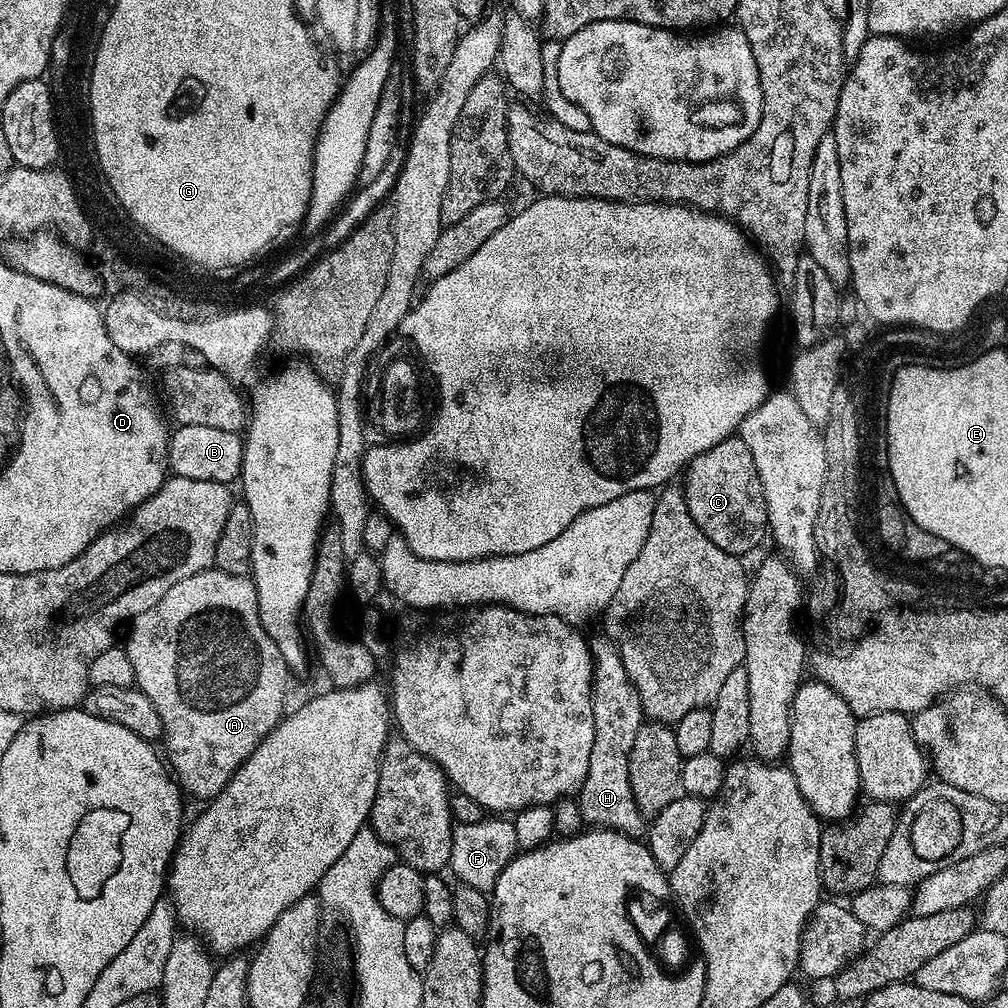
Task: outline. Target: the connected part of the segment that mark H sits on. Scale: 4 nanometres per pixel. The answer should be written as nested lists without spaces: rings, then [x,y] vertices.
[[[599,635],[590,640],[594,750],[590,750],[590,770],[586,770],[586,782],[582,782],[578,793],[581,818],[585,825],[640,838],[646,832],[646,817],[638,810],[638,802],[634,802],[630,790],[630,750],[634,746],[634,734],[638,734],[646,717],[638,690],[630,682],[626,666],[622,666],[620,652],[607,635]]]

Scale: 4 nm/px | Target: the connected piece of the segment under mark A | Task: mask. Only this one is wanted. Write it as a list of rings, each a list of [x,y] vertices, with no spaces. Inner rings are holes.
[[[215,566],[202,570],[198,574],[190,574],[190,578],[182,578],[182,582],[174,582],[166,594],[162,594],[162,602],[158,606],[150,606],[142,614],[138,614],[130,621],[128,632],[128,644],[126,651],[130,658],[130,666],[134,666],[136,675],[135,687],[154,702],[154,710],[160,712],[160,717],[164,719],[166,725],[166,735],[163,737],[162,744],[168,747],[166,760],[178,781],[179,787],[185,793],[188,792],[196,800],[207,802],[213,800],[223,788],[230,782],[230,778],[254,754],[254,750],[280,723],[285,715],[284,699],[288,696],[288,676],[290,669],[288,663],[282,658],[282,650],[274,646],[274,638],[266,634],[266,626],[262,626],[262,618],[258,614],[258,594],[256,593],[256,583],[253,582],[251,575],[239,576],[238,574],[226,574],[221,568]]]

